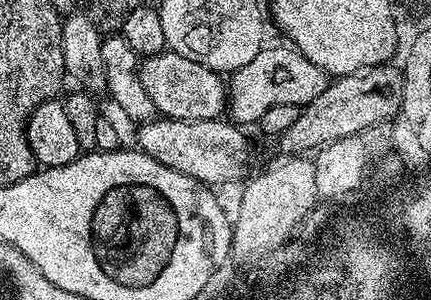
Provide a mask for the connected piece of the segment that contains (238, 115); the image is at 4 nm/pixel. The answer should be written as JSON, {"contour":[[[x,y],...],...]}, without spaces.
{"contour":[[[285,45],[263,47],[251,63],[239,67],[227,81],[227,113],[236,124],[249,127],[249,124],[260,122],[263,111],[279,103],[306,106],[311,99],[319,99],[323,91],[327,91],[331,77],[311,59],[307,59],[298,49]]]}

